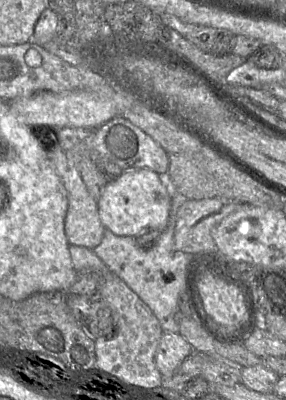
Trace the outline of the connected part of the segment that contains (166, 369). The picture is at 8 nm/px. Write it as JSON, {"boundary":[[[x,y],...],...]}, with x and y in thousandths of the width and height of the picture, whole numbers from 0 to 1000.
{"boundary":[[[570,828],[542,883],[545,915],[570,943],[598,943],[671,880],[671,865],[633,835]]]}

